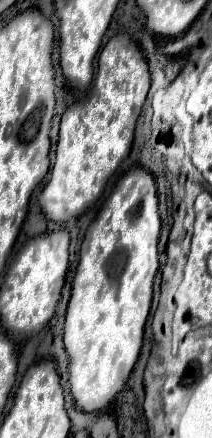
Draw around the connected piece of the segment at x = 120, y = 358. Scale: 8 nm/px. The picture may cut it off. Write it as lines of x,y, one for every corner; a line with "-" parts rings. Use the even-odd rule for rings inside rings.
130,168
116,184
112,196
104,202
96,220
86,230
80,246
80,264
72,282
72,296
68,302
66,324
64,324
64,346
70,356
70,390
84,412
106,408
114,396
126,384
140,348
144,322
152,304
152,284
158,272
158,238
160,238
160,216
156,182
144,168

